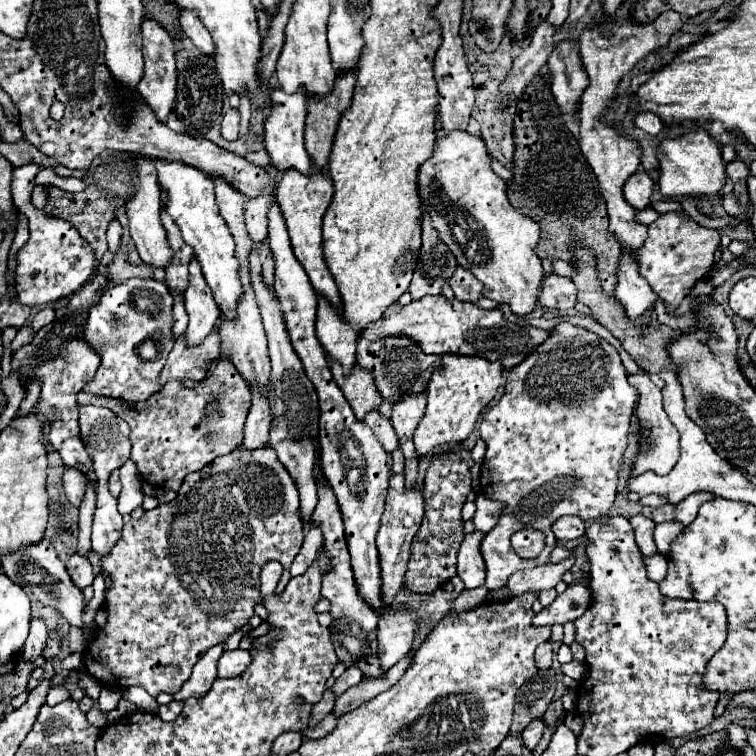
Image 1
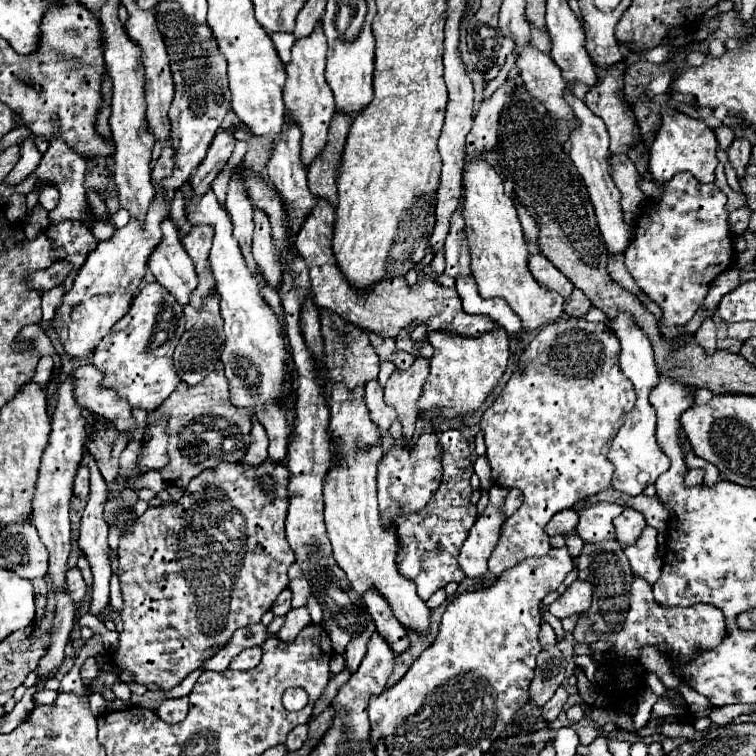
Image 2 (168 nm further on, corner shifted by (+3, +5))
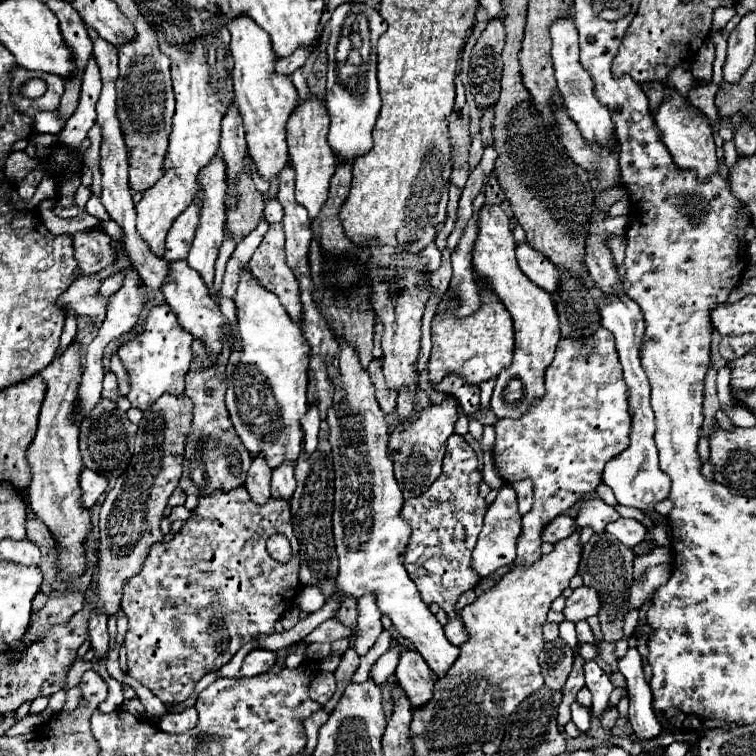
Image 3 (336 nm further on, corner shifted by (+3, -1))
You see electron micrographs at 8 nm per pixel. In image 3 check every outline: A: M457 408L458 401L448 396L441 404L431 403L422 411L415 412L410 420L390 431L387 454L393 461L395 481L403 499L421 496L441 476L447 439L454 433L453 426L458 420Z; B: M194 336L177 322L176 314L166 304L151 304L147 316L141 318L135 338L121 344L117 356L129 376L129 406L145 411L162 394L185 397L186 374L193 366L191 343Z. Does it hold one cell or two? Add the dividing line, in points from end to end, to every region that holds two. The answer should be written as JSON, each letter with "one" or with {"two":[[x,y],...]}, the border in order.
{"A":"one","B":"one"}

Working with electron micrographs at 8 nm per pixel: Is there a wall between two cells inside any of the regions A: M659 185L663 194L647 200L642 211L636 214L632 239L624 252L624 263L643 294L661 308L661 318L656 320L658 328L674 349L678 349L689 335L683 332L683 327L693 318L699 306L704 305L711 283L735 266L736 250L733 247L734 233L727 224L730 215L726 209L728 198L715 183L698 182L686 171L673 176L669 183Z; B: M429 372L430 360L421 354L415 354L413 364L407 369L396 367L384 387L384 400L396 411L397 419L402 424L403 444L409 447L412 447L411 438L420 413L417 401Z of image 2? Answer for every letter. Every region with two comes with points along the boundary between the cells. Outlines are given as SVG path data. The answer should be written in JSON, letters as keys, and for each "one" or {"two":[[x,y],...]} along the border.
{"A":"one","B":"one"}

